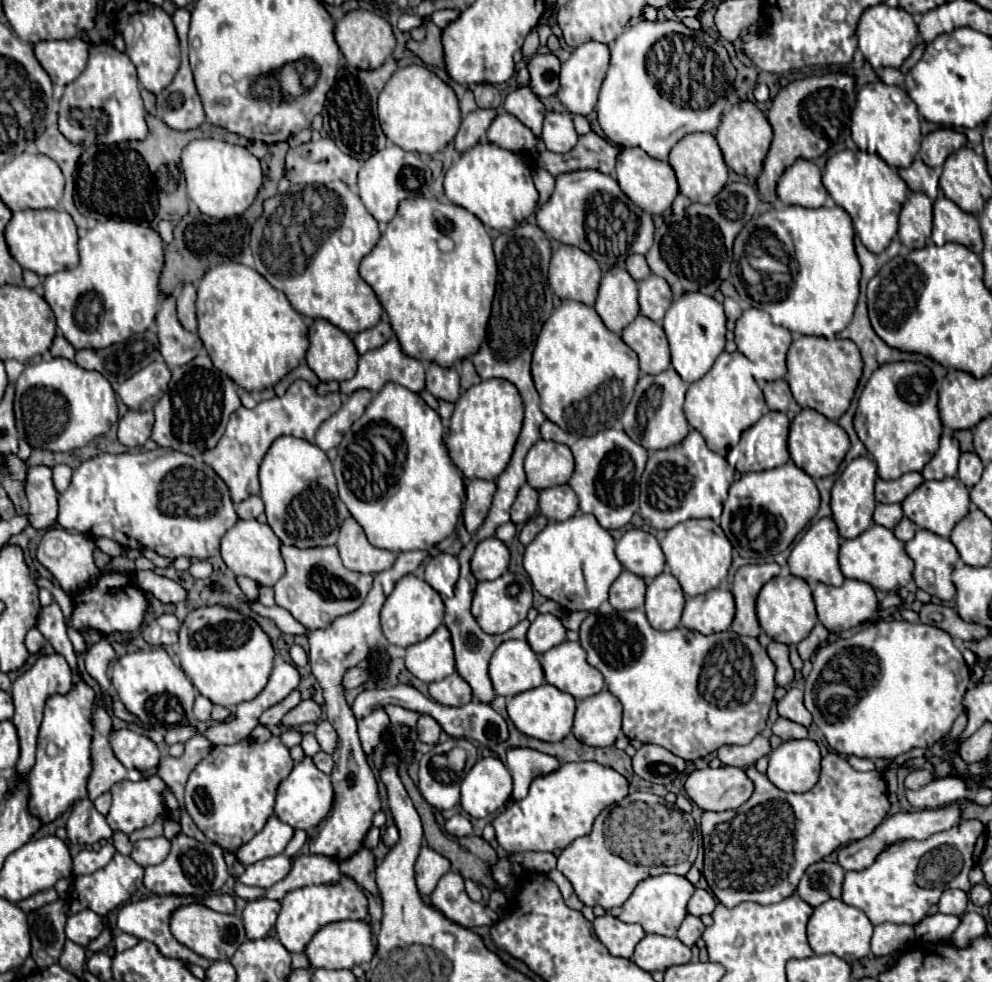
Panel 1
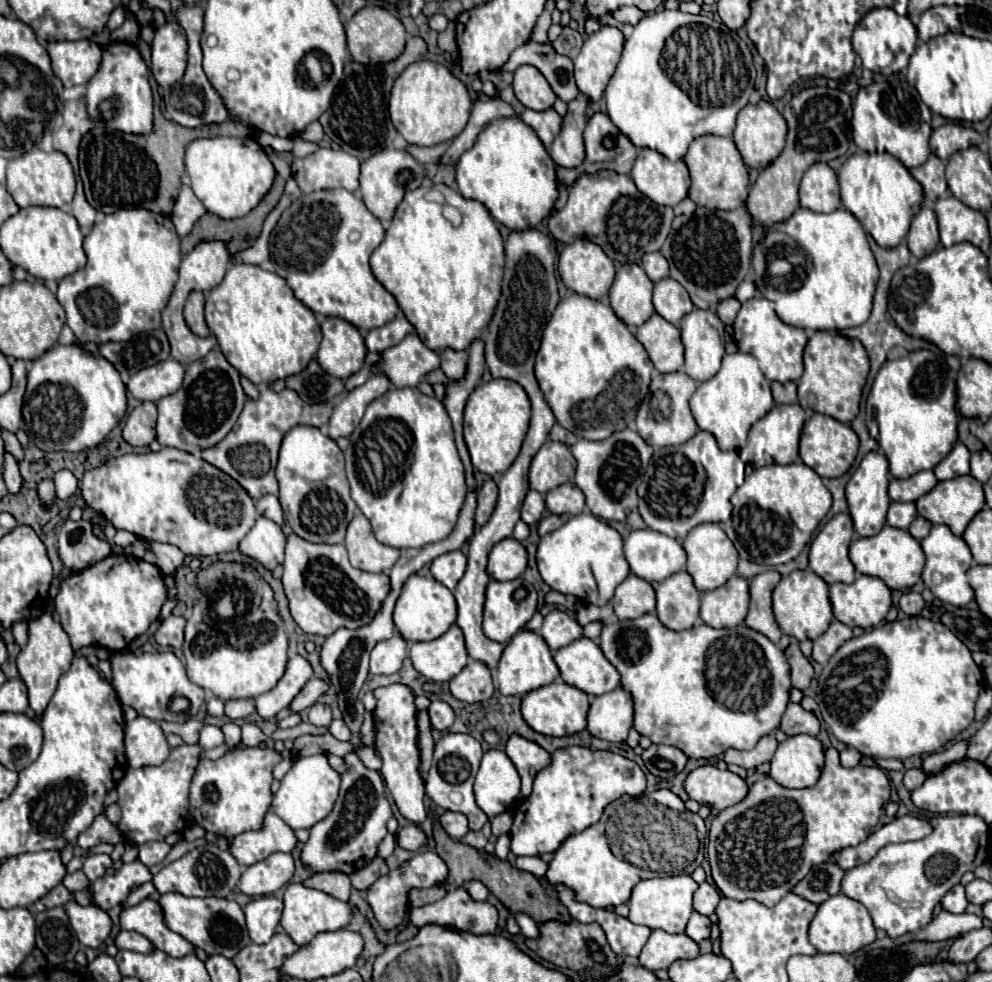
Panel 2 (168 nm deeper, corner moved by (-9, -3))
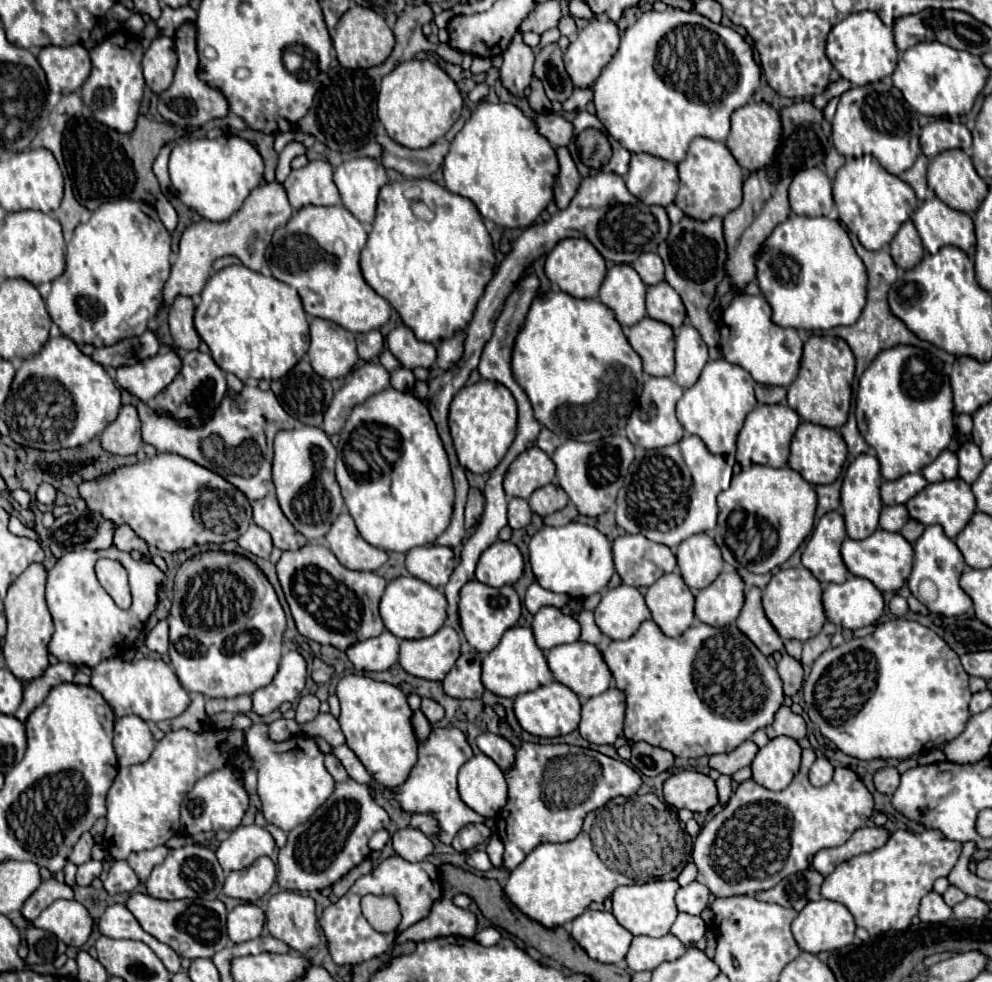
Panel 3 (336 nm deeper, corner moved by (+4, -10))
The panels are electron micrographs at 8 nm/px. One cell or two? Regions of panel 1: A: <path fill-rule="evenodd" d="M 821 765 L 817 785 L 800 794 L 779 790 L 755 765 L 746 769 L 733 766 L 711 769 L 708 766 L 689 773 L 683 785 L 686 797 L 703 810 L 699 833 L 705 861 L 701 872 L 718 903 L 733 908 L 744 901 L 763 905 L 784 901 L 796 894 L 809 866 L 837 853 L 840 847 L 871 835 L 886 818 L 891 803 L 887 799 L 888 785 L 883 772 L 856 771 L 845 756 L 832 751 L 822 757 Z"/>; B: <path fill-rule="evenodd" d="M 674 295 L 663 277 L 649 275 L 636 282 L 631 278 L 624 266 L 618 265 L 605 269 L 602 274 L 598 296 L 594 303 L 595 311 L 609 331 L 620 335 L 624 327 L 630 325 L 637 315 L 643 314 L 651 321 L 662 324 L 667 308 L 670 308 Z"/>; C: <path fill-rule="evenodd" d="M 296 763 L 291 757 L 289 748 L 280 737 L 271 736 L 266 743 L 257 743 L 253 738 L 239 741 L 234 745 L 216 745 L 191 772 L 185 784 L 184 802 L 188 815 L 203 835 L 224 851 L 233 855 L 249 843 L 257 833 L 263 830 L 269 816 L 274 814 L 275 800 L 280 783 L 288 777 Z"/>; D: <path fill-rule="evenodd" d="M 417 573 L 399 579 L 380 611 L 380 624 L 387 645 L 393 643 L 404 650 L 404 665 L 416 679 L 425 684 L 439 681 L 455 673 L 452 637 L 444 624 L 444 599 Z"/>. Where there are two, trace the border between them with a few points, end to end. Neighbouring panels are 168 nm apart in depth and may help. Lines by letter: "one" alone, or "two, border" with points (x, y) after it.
A: two, border (746, 769), (745, 772), (754, 785), (749, 798), (734, 809), (703, 812)
B: two, border (637, 282), (637, 301), (640, 313)
C: one
D: two, border (443, 624), (441, 623), (424, 639), (403, 649)

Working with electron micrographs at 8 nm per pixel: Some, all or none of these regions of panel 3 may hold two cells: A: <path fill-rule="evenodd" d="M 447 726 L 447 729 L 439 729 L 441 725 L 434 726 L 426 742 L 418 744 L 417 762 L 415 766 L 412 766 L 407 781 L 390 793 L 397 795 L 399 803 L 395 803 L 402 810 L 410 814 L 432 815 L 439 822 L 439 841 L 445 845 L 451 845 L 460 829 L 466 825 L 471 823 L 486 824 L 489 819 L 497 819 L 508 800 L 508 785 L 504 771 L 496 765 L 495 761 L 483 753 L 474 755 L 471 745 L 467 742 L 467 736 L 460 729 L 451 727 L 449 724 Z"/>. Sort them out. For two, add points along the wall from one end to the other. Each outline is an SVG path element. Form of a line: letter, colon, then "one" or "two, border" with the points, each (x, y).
A: two, border (473, 754), (458, 770), (457, 789), (461, 799), (472, 810), (489, 818)

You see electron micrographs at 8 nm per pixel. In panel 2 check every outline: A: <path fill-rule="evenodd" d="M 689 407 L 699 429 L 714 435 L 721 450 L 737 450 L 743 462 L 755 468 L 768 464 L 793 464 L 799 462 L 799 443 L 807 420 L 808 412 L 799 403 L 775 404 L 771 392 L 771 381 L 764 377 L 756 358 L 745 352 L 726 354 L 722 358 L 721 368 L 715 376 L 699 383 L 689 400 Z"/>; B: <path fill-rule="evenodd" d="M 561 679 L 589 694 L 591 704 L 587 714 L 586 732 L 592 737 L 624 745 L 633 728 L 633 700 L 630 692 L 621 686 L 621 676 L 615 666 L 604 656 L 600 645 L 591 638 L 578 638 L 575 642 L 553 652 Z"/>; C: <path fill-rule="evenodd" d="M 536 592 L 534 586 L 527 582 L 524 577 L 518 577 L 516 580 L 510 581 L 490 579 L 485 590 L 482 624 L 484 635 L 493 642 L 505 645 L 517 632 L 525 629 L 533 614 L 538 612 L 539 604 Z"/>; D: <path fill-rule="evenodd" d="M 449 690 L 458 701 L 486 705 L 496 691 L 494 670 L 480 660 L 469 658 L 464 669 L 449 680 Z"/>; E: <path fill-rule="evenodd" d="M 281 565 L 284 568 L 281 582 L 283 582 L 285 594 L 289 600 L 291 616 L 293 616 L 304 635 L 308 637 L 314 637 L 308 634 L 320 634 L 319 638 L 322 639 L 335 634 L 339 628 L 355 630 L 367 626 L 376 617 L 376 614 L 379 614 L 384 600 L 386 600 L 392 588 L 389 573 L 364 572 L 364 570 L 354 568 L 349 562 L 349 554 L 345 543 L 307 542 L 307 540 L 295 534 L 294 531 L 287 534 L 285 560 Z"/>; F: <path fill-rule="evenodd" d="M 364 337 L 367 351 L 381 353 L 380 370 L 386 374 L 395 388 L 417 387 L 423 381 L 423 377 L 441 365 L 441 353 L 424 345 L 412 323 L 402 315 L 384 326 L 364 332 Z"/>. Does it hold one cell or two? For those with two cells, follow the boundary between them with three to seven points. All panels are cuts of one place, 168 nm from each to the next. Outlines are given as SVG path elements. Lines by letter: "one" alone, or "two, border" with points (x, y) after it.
A: two, border (775, 405), (751, 426), (746, 436), (746, 442), (740, 451)
B: two, border (620, 685), (610, 691), (590, 698)
C: one
D: one
E: one
F: two, border (414, 331), (410, 331), (397, 343), (381, 353)

